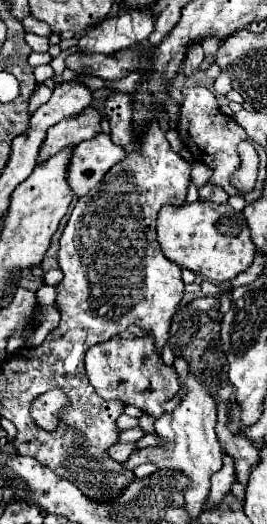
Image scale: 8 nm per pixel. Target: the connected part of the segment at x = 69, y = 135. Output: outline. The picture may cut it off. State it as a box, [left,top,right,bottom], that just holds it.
[39,105,103,163]

